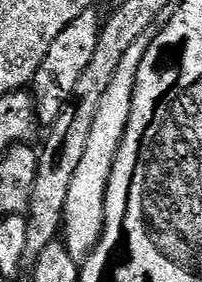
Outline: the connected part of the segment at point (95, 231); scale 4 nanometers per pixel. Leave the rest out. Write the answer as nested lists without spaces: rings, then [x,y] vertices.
[[[141,38],[122,57],[121,64],[118,65],[117,72],[113,75],[113,82],[109,84],[109,88],[105,88],[105,96],[101,99],[101,106],[97,108],[97,116],[93,119],[93,128],[89,131],[89,144],[86,145],[85,152],[81,155],[81,164],[77,167],[77,173],[73,175],[73,184],[69,184],[65,241],[69,254],[73,256],[75,262],[80,264],[91,255],[103,231],[105,194],[109,176],[113,172],[113,160],[121,148],[121,140],[125,136],[125,128],[129,122],[137,70],[143,68],[143,57],[148,48],[148,39]]]

